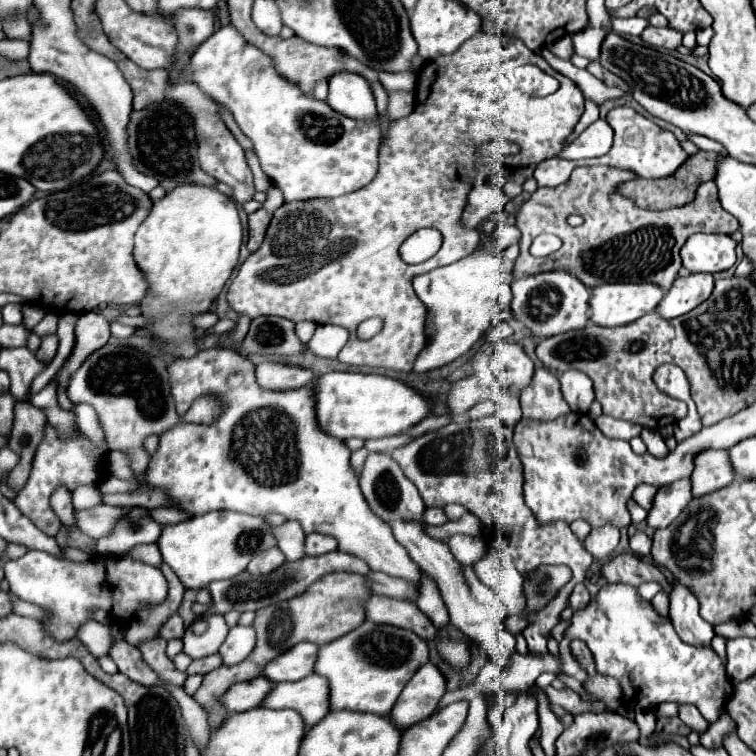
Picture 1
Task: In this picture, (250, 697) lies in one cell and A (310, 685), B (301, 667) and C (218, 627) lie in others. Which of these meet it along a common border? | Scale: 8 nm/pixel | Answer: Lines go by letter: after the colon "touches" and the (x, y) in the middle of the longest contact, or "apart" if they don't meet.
A: touches (267, 694)
B: touches (269, 678)
C: apart

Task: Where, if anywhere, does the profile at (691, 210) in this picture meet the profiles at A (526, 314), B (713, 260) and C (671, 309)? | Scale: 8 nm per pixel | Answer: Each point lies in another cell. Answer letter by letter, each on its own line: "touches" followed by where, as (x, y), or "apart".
A: touches (560, 268)
B: touches (691, 236)
C: touches (673, 282)

